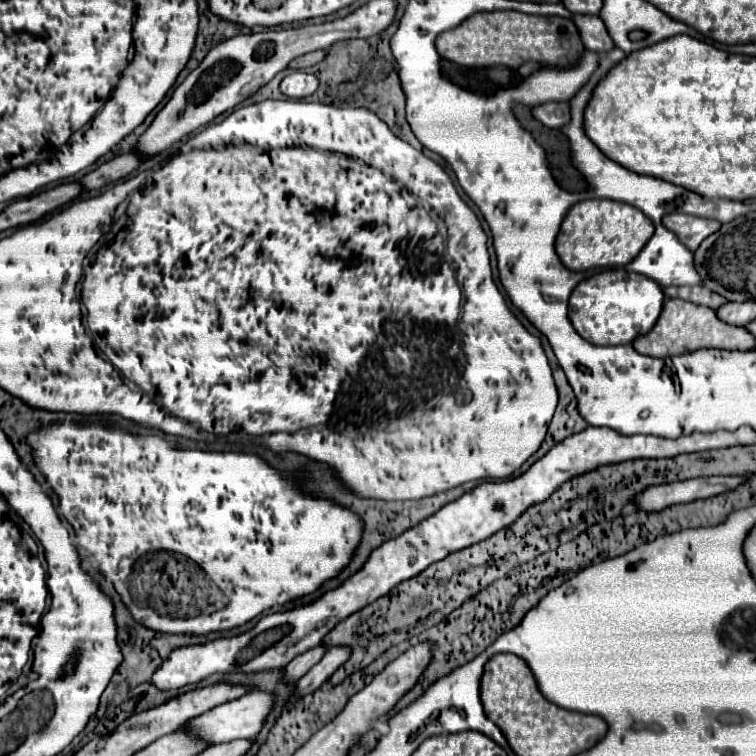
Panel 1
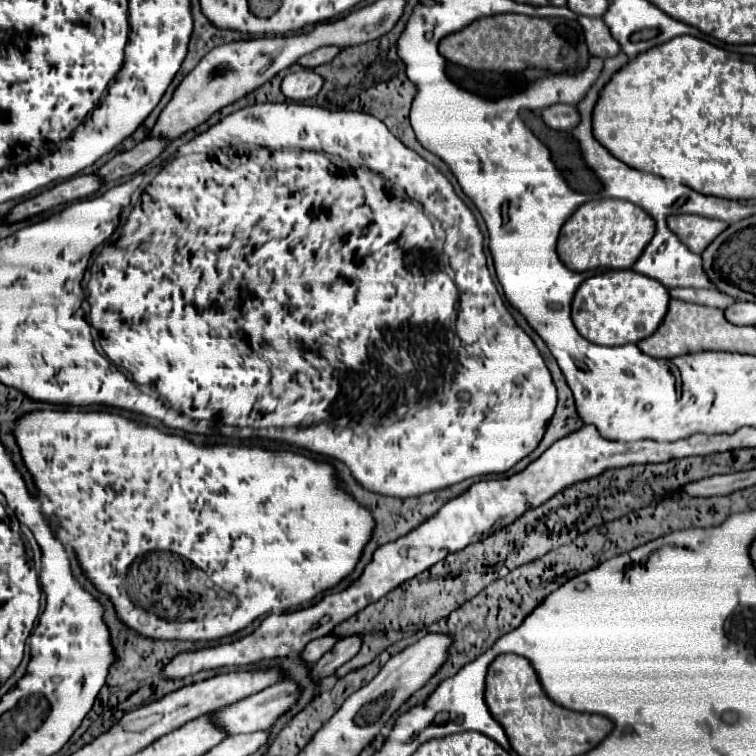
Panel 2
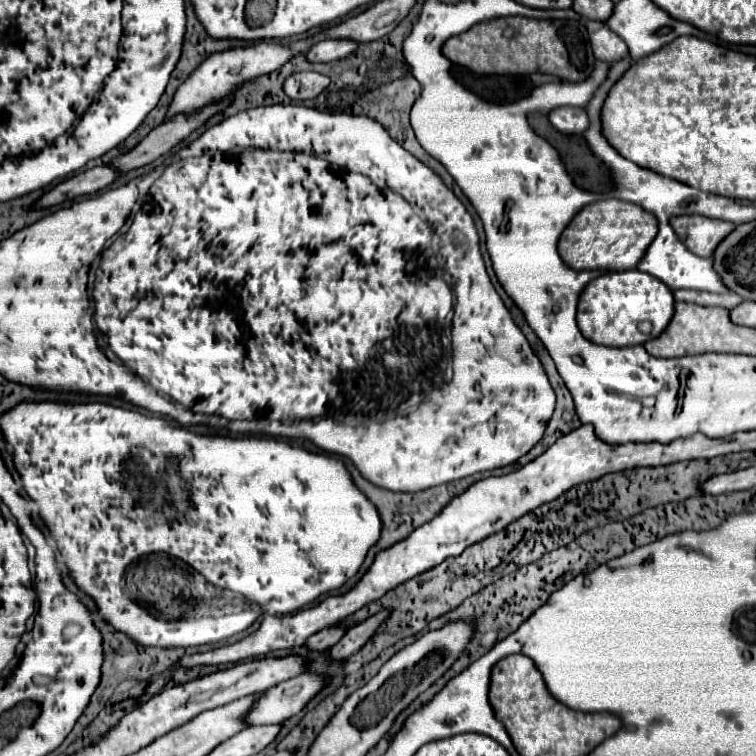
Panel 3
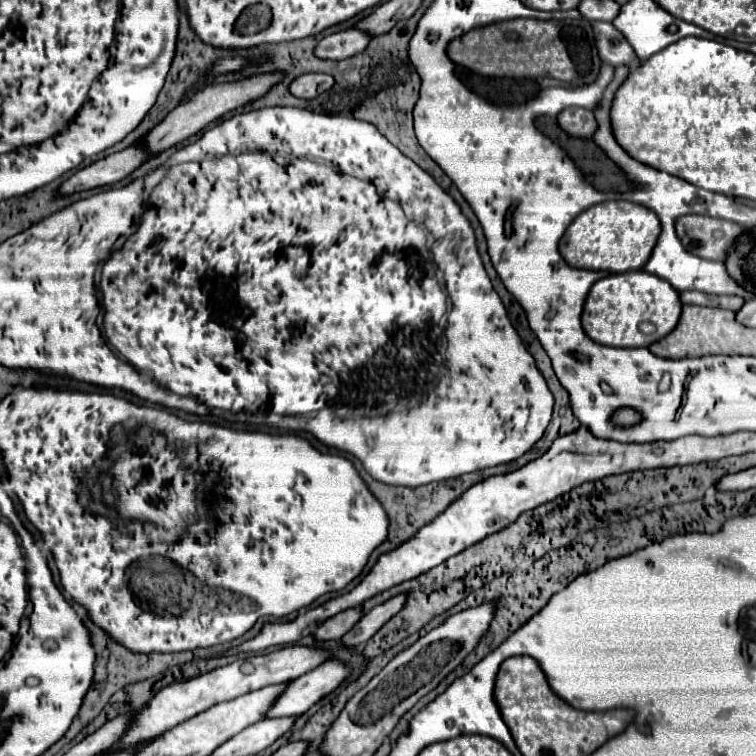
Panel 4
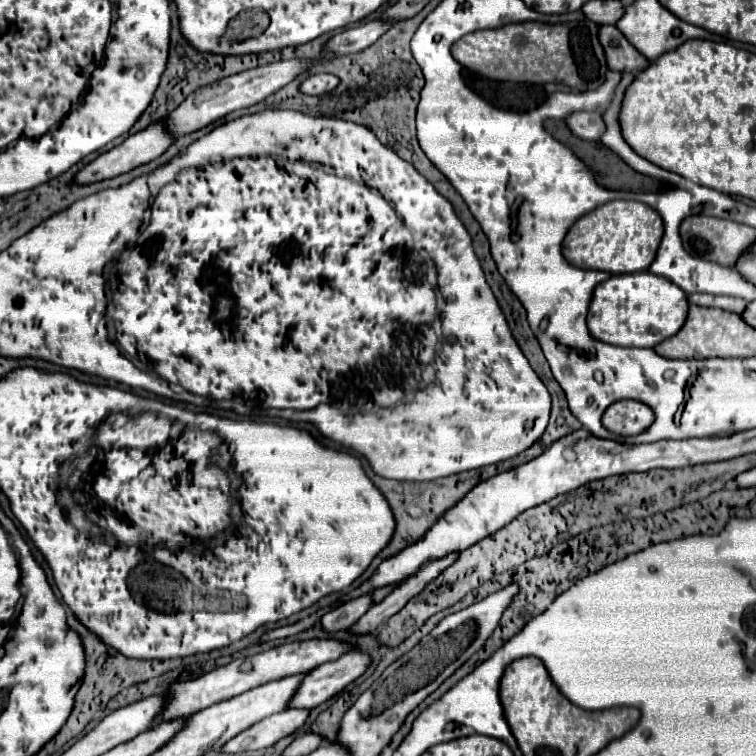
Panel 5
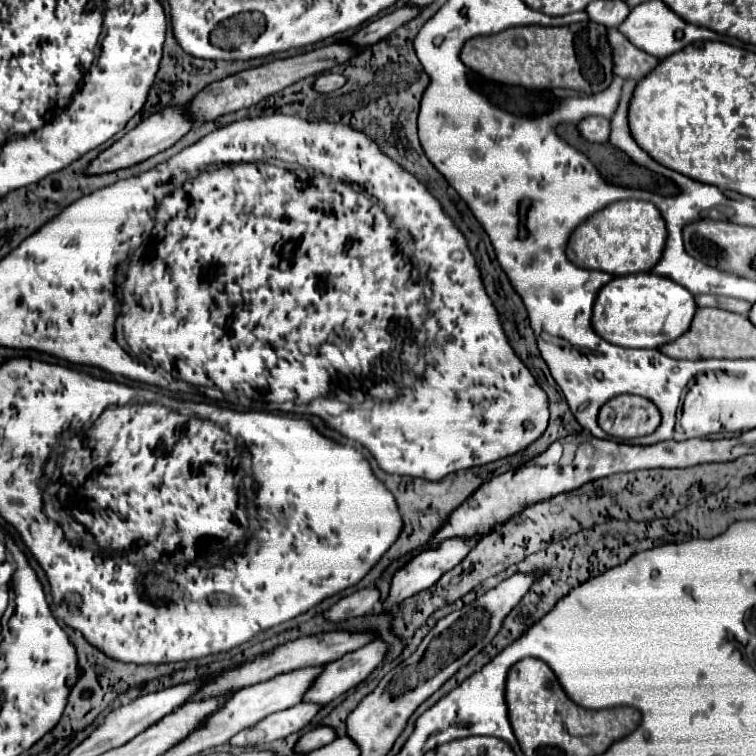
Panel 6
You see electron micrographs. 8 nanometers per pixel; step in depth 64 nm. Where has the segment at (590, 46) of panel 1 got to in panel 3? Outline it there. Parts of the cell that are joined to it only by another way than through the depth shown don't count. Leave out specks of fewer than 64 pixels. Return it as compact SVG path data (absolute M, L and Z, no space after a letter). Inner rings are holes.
M590 20L586 24L586 28L588 28L588 34L590 34L594 56L598 60L614 64L622 58L628 58L628 46L624 44L624 40L620 40L620 36L616 36L616 32L612 32L608 28L606 22Z

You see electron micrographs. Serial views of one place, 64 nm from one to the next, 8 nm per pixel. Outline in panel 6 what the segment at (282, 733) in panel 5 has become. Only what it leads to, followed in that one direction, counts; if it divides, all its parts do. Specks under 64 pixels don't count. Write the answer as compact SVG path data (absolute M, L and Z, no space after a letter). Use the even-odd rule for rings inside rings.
M300 702L288 710L274 712L260 720L258 724L240 730L236 736L230 738L232 746L254 746L254 744L264 744L272 742L284 736L290 736L298 730L302 730L310 720L324 708L324 704L308 704Z

